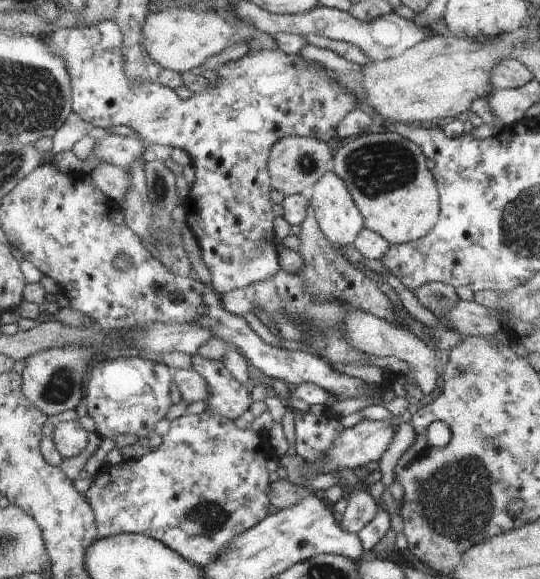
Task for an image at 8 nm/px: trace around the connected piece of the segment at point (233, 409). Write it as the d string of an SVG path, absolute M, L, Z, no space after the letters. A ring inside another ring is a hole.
M198 354L192 355L193 370L206 378L212 396L206 400L207 412L222 414L230 420L239 419L252 406L250 387L241 384L232 376L224 362L206 360Z

